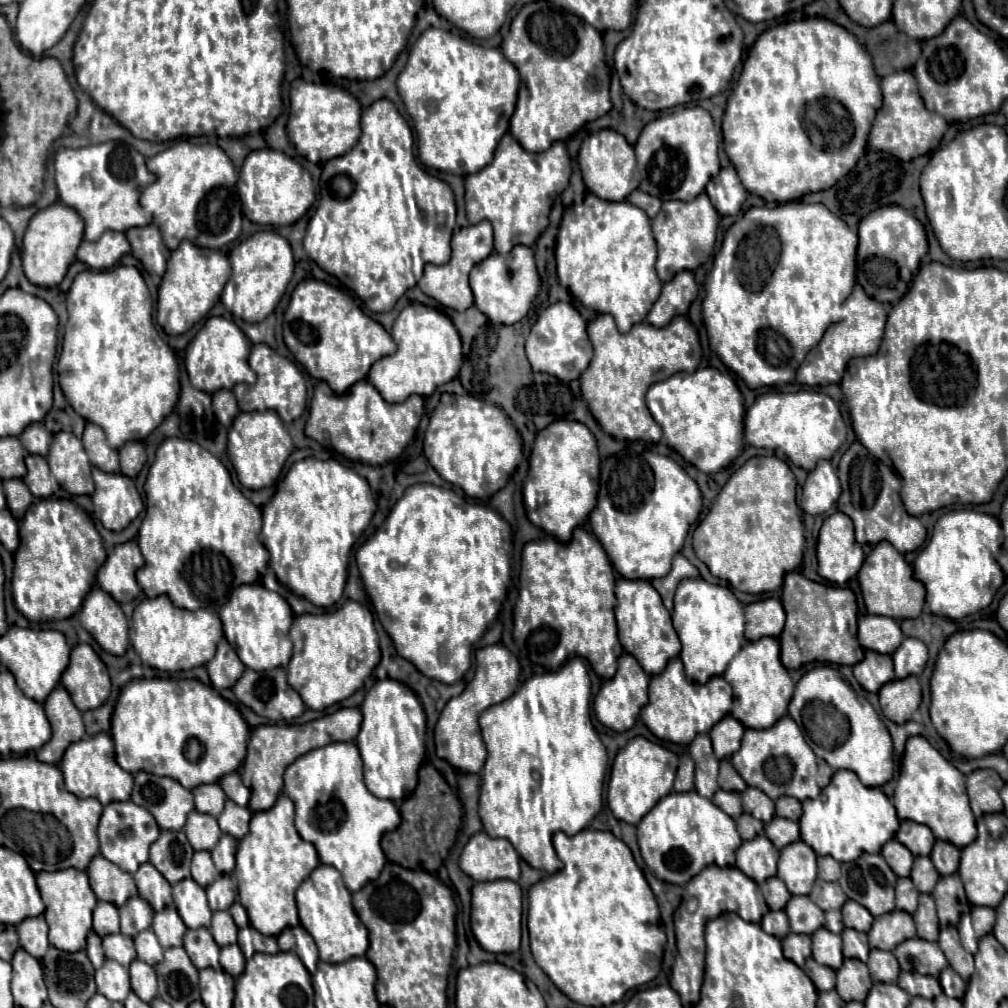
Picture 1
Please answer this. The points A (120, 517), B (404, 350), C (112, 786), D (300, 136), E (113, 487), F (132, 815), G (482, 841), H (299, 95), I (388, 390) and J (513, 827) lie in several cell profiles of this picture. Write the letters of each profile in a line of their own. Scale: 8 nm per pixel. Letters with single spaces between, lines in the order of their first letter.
A E
B I
C
D H
F
G
J

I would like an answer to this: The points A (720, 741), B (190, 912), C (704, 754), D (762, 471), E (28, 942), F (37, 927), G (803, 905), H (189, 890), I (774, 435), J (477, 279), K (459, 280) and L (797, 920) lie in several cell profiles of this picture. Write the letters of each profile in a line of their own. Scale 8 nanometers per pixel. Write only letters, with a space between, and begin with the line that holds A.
A
B H
C
D
E F
G L
I
J
K

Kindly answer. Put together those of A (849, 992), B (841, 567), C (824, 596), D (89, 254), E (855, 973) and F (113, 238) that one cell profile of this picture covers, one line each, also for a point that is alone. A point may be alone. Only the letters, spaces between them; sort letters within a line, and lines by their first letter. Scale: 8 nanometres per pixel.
A E
B
C
D F

